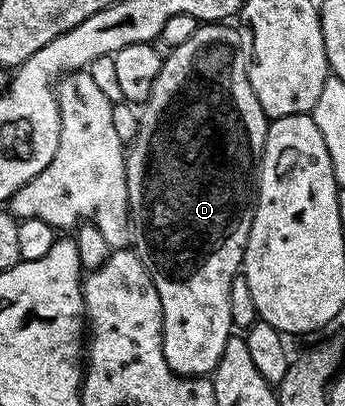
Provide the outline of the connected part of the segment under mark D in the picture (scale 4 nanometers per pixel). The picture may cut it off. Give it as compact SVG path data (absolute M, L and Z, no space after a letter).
M228 22L201 23L183 45L173 48L171 57L163 60L159 69L159 77L155 77L155 85L149 98L145 100L139 111L137 132L133 142L128 144L125 153L125 172L127 173L127 197L129 198L129 225L131 228L131 247L143 261L147 273L153 278L155 289L159 293L159 301L163 305L163 357L167 357L167 365L177 375L190 377L209 377L219 365L219 357L223 357L223 345L227 345L235 328L231 321L231 281L242 270L245 261L245 246L251 233L253 209L257 206L257 184L259 182L259 160L265 151L265 138L269 132L270 120L263 113L263 105L259 105L259 97L255 97L255 89L251 89L249 80L249 64L251 62L251 43L244 30L236 31Z

